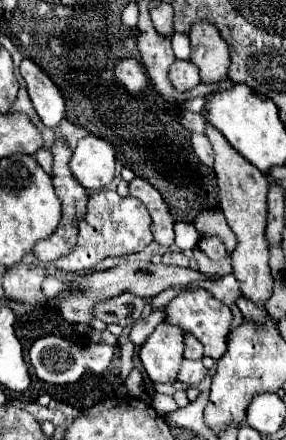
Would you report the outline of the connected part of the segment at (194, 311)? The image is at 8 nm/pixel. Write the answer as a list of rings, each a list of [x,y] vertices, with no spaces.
[[[197,287],[193,291],[185,291],[179,293],[169,305],[167,305],[167,323],[173,325],[181,325],[183,329],[187,329],[189,333],[193,333],[205,347],[203,355],[211,357],[215,361],[219,361],[223,357],[223,353],[227,351],[227,335],[229,335],[229,327],[231,327],[231,311],[225,303],[213,299],[213,295],[209,295],[205,289]]]

